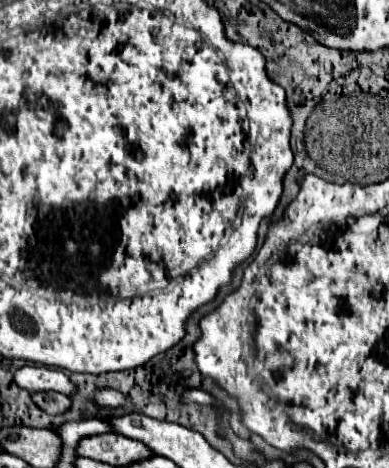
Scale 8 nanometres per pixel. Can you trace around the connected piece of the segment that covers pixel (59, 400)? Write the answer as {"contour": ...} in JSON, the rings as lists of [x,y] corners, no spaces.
{"contour":[[[33,393],[31,395],[33,401],[49,415],[59,415],[59,413],[65,413],[69,407],[71,407],[71,399],[67,399],[65,395],[61,393]]]}

